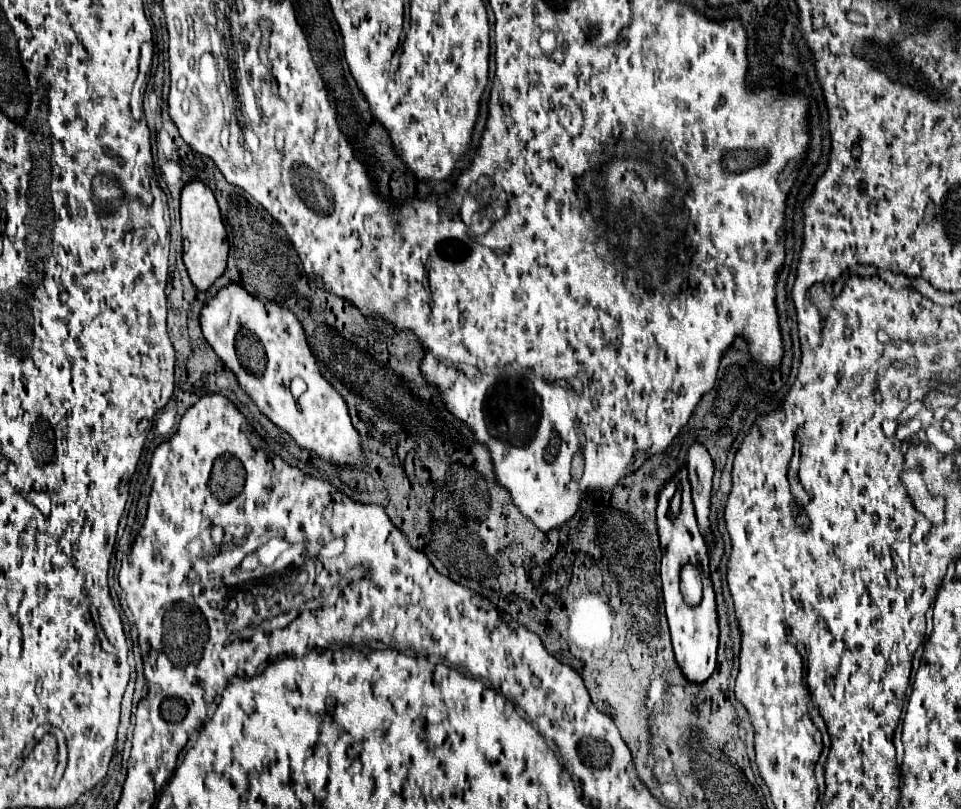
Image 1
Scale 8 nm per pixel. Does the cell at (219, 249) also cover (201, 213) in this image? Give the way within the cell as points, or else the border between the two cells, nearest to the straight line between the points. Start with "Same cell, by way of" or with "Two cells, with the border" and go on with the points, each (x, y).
Same cell, by way of (205, 233)

